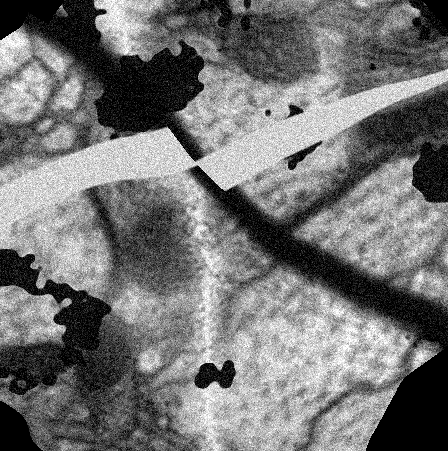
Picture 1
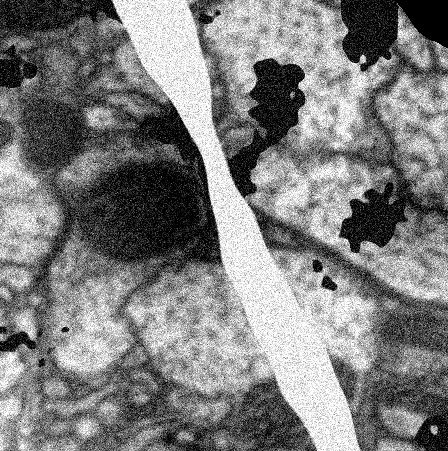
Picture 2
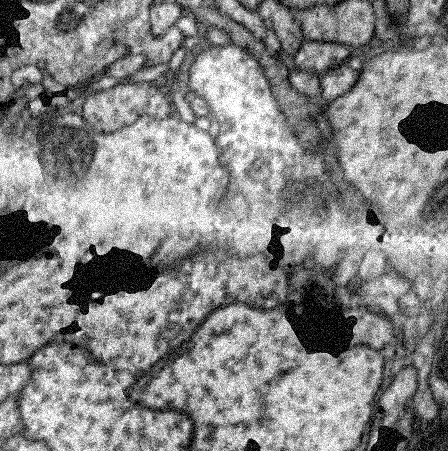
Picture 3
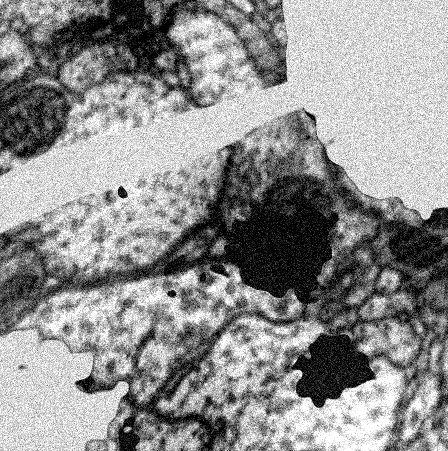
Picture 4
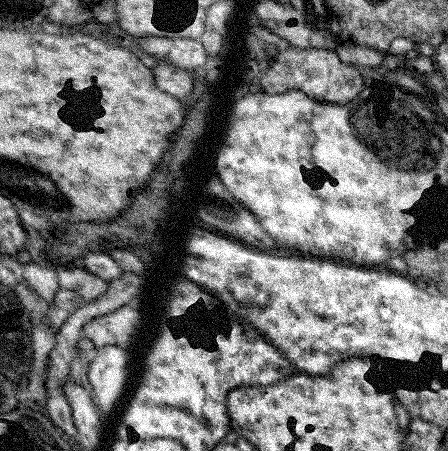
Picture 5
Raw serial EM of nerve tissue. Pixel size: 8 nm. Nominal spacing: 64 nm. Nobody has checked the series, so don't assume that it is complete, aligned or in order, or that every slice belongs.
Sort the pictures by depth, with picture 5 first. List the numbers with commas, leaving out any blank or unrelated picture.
5, 3, 4, 1, 2

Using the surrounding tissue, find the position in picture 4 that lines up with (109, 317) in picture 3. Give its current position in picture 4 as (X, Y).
(123, 319)

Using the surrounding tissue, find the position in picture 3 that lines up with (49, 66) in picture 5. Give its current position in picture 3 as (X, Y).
(430, 79)

